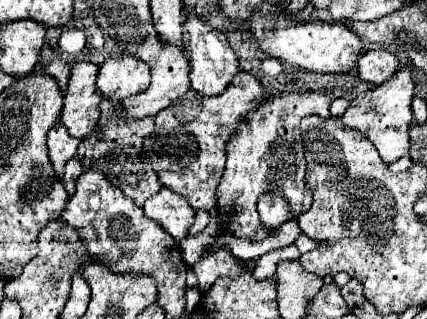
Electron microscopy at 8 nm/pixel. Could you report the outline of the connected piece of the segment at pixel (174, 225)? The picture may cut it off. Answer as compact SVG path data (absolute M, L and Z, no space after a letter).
M165 186L159 194L145 202L143 212L147 218L155 220L165 232L169 232L175 240L183 240L187 236L187 230L191 228L195 218L195 210L189 206L187 198L175 194Z

